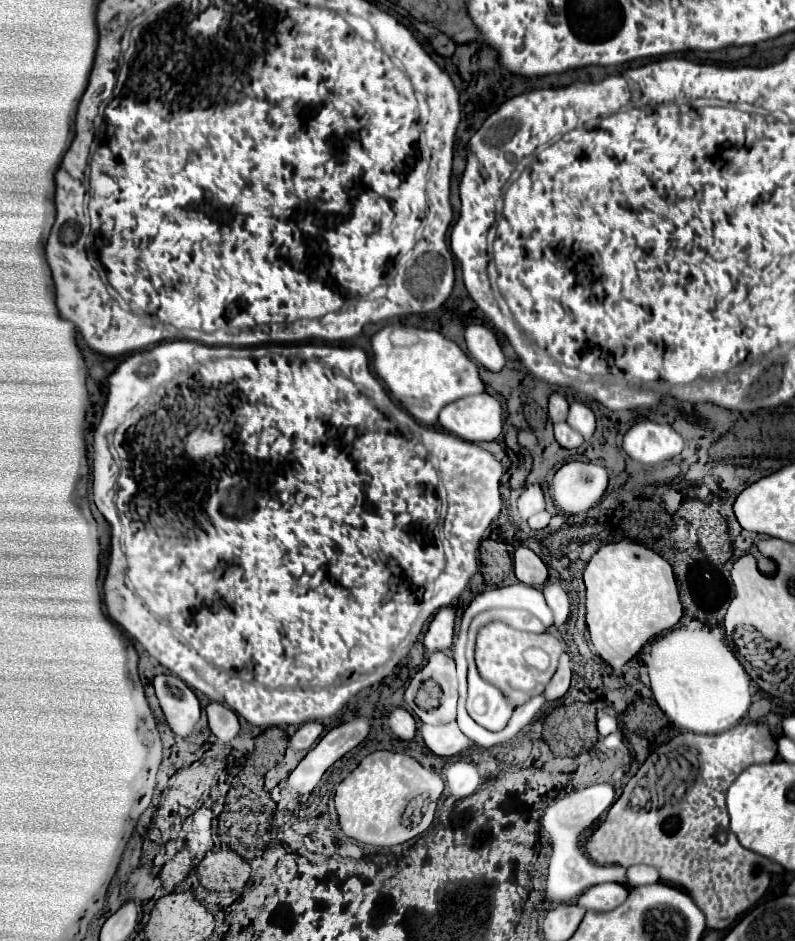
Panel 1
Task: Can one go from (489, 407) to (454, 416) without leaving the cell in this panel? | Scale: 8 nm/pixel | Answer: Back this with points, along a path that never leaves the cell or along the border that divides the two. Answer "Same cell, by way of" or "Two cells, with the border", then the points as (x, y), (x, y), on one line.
Same cell, by way of (471, 414)

